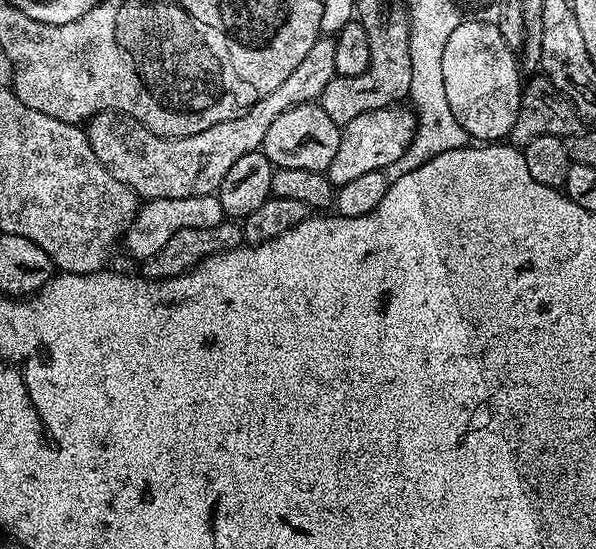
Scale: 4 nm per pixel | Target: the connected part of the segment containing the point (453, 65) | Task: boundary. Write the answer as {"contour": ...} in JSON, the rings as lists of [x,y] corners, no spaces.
{"contour":[[[461,19],[458,27],[454,27],[442,55],[442,79],[446,83],[446,100],[450,103],[450,111],[454,111],[454,119],[462,123],[469,138],[476,143],[500,143],[511,134],[518,119],[522,70],[517,54],[506,43],[506,39],[502,39],[502,31],[498,31],[498,27],[494,27],[491,20],[483,20]]]}

